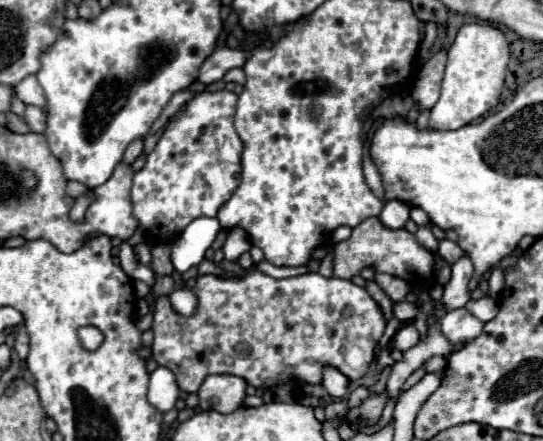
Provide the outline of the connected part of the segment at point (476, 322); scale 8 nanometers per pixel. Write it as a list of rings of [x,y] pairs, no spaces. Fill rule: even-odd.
[[[464,309],[450,311],[442,317],[442,333],[452,345],[466,345],[482,333],[484,323]]]

